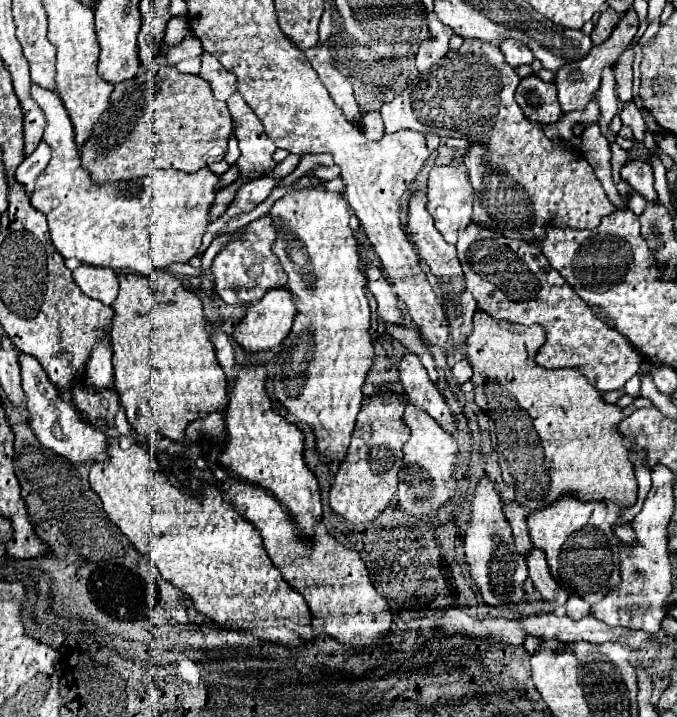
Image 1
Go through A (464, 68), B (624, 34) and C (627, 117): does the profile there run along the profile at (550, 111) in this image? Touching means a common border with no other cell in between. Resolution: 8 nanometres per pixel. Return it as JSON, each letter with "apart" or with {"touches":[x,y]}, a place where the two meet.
{"A":{"touches":[521,108]},"B":{"touches":[557,97]},"C":"apart"}

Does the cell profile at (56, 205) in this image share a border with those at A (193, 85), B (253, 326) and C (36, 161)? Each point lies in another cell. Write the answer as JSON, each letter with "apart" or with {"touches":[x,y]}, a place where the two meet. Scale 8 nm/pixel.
{"A":{"touches":[102,181]},"B":"apart","C":{"touches":[45,166]}}

